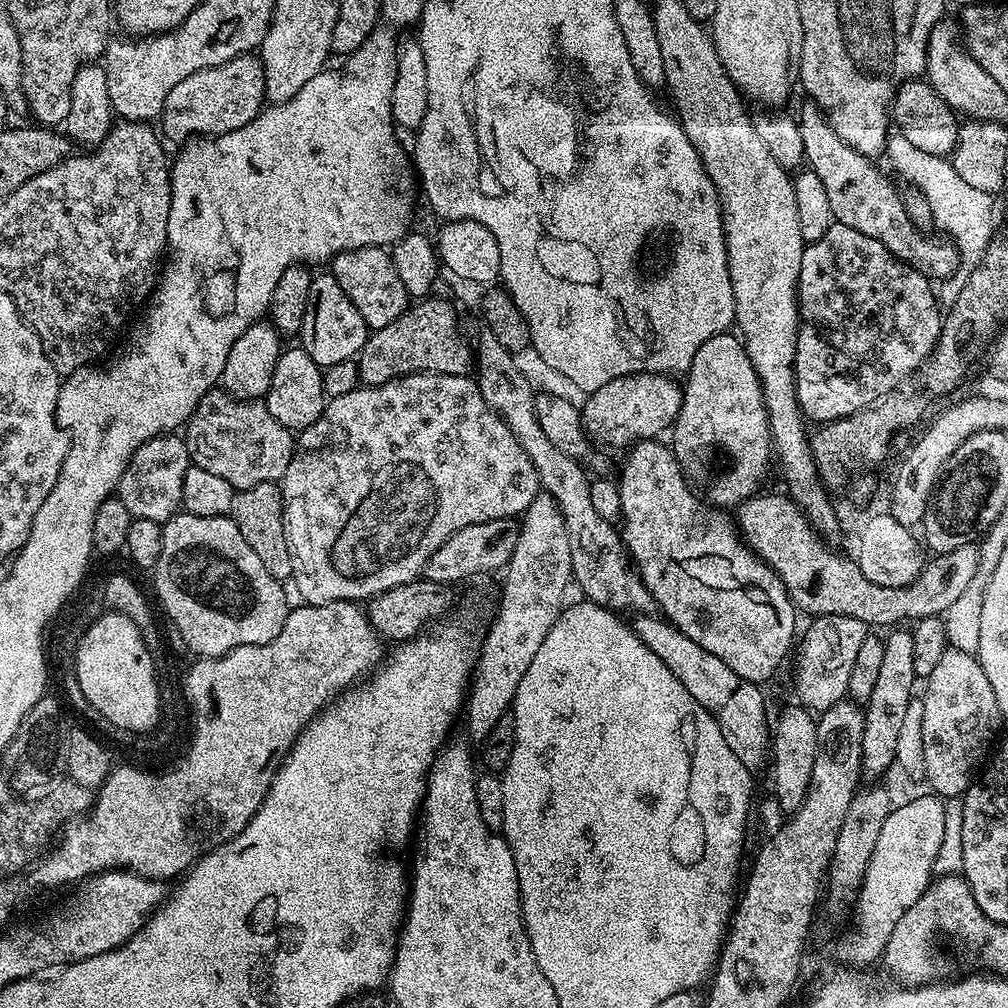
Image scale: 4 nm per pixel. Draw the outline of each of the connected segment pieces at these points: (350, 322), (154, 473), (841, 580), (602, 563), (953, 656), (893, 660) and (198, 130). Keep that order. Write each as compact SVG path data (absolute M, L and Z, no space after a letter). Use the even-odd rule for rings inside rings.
M313 275L310 282L310 298L306 302L306 318L302 322L298 333L298 344L314 358L314 362L321 370L334 366L334 362L346 362L359 357L368 340L370 330L358 314L358 306L346 298L346 290L338 286L338 282L332 275Z
M165 434L150 438L150 442L138 446L138 450L130 458L128 465L123 468L124 473L118 489L120 500L125 504L126 510L130 510L130 514L134 518L150 518L150 522L158 522L163 525L165 520L169 520L181 511L182 478L186 478L186 470L189 466L188 446L184 442L183 435Z
M764 495L741 499L734 512L734 523L744 543L777 572L793 604L801 613L809 612L809 617L849 616L869 626L896 626L899 620L915 622L927 616L943 617L962 598L966 586L974 582L980 550L970 543L953 552L933 555L912 584L901 588L874 585L864 577L855 559L847 560L824 545L825 537L813 528L804 509L791 496Z
M481 332L476 344L474 340L474 364L478 369L474 379L484 401L499 414L502 422L506 422L514 438L518 438L518 442L534 462L541 489L549 492L562 510L566 534L570 538L570 562L575 587L580 587L591 603L610 608L617 614L651 613L654 608L652 595L648 593L636 571L617 525L602 518L602 514L594 510L594 501L590 498L590 476L584 473L583 466L579 464L581 461L577 457L562 454L562 450L558 450L558 446L554 446L554 442L546 438L542 426L538 426L537 393L532 392L531 382L516 365L517 357L508 352L492 332Z
M953 648L943 652L924 684L922 735L925 781L930 784L929 789L943 799L961 797L973 783L980 758L985 754L999 722L1002 722L994 690L979 659L969 652Z
M892 630L889 636L886 636L884 640L884 653L882 654L882 666L878 673L878 679L876 684L874 685L874 691L870 693L870 698L863 705L864 710L864 729L862 730L862 766L860 767L863 779L868 782L876 782L880 775L883 774L884 771L887 770L888 767L896 764L896 754L895 751L898 748L898 733L901 731L902 718L905 717L906 706L910 705L910 698L914 693L915 686L918 683L918 677L916 671L914 670L914 638L912 637L911 631L904 630L904 632L896 632L900 630Z
M245 54L230 58L230 62L222 62L222 66L210 66L206 70L198 70L198 74L190 74L190 78L182 78L170 94L166 94L166 102L162 113L164 120L163 135L172 140L188 142L196 138L211 138L221 136L230 130L238 130L238 126L246 126L266 104L264 94L264 66L256 54Z

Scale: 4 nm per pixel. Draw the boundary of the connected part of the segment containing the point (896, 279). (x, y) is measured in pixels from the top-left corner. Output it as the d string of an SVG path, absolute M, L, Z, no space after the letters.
M832 223L822 238L811 241L802 254L798 285L800 329L796 339L796 393L800 411L817 425L853 416L891 388L904 383L921 364L940 337L942 308L936 305L928 277L898 259L882 242Z

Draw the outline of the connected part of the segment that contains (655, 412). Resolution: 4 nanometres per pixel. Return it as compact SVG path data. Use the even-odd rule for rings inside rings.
M636 370L630 376L619 376L601 383L598 390L587 393L585 400L588 401L582 404L582 420L587 435L593 441L601 440L604 444L613 444L621 449L641 440L663 437L663 432L665 435L676 423L684 402L683 387L672 380L675 379L668 374Z

